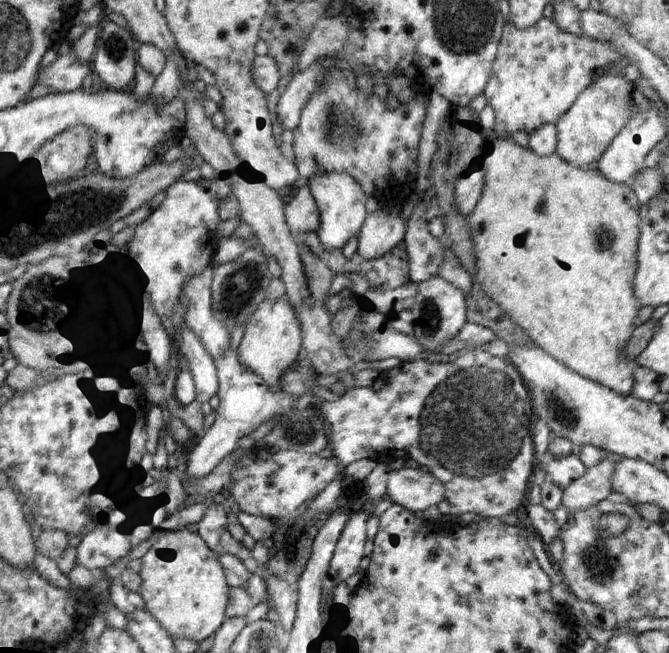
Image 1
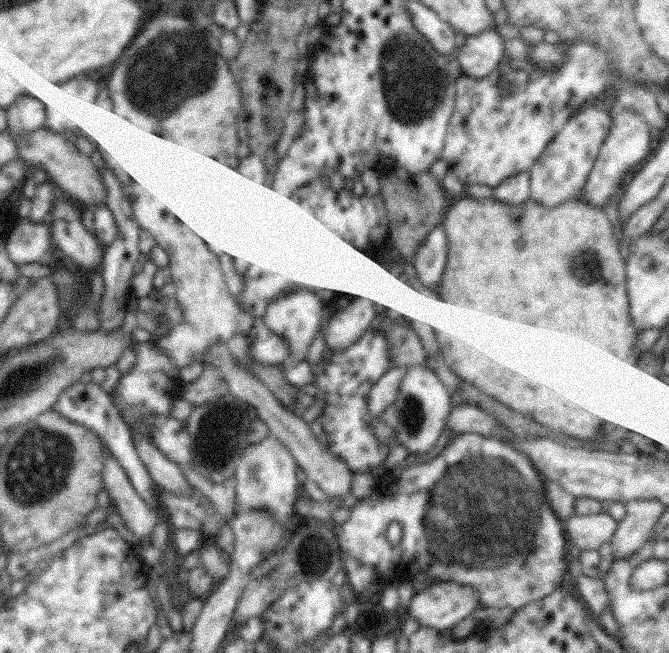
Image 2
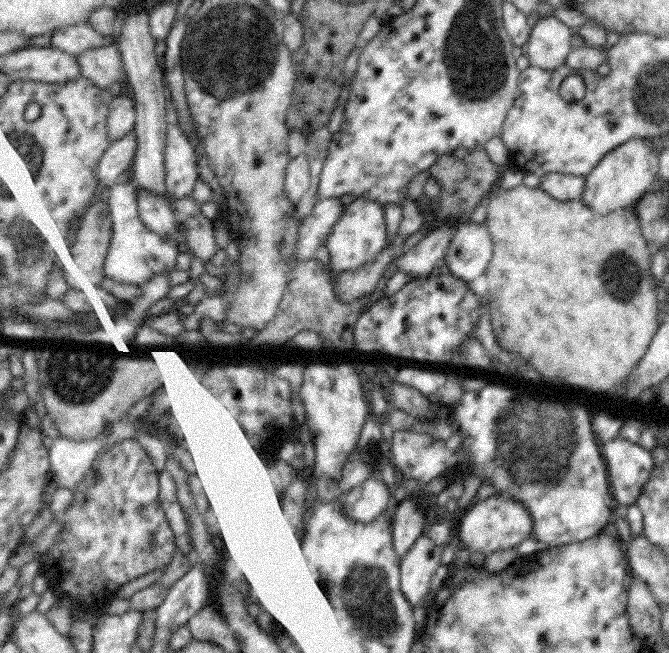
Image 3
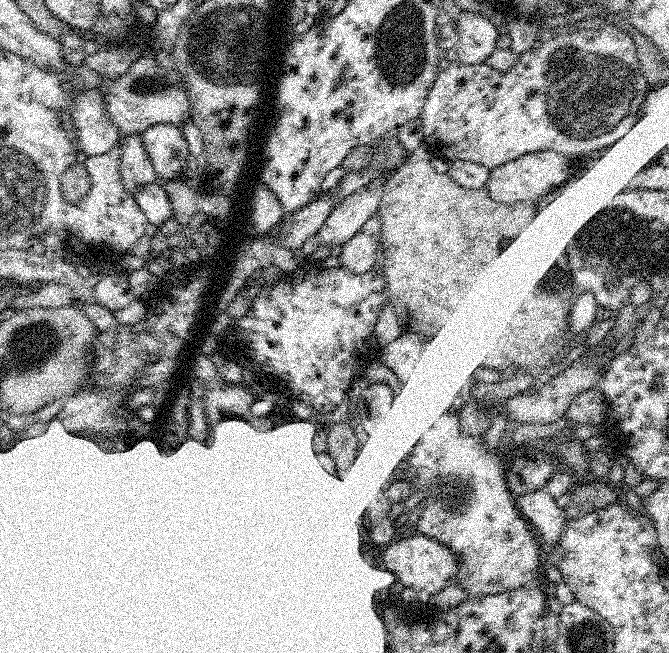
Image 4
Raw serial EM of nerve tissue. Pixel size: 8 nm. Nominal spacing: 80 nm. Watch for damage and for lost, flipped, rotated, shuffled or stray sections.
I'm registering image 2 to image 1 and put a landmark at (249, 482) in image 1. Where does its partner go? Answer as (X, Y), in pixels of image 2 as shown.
(272, 618)

